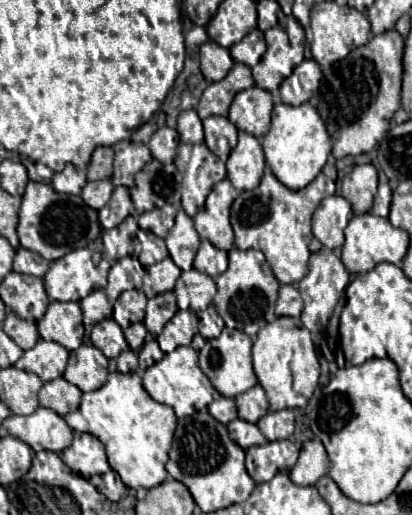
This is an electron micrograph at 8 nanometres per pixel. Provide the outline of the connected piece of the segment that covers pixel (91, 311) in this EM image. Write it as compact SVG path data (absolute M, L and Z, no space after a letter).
M93 290L89 296L79 300L79 306L83 310L83 324L85 324L85 332L87 334L91 332L95 322L111 318L111 314L113 314L113 306L107 300L103 290Z

